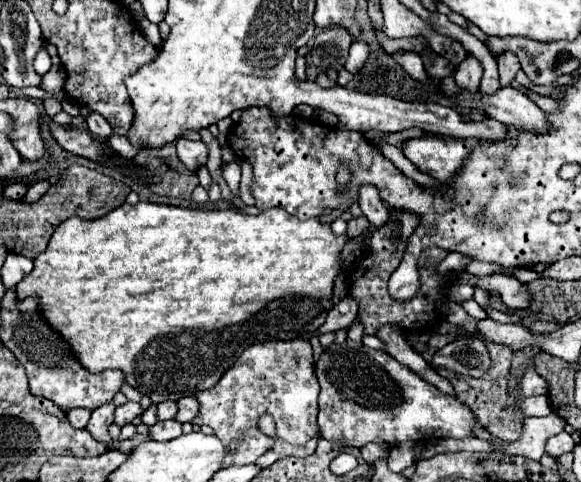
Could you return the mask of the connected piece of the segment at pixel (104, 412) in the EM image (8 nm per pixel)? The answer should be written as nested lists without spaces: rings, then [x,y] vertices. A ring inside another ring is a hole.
[[[108,401],[104,405],[100,405],[98,409],[92,411],[92,417],[88,421],[88,431],[92,433],[92,437],[96,437],[98,441],[106,443],[110,441],[110,435],[108,435],[108,425],[114,421],[114,401]]]

